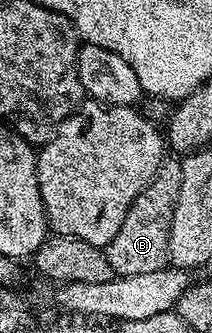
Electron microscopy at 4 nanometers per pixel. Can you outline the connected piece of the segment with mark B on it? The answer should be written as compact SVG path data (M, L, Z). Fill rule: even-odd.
M165 160L157 168L157 172L141 188L137 200L125 212L121 220L121 228L117 228L117 236L107 245L105 251L109 264L116 275L137 276L138 273L157 272L168 265L167 235L171 232L171 217L177 204L177 196L181 192L182 161Z

